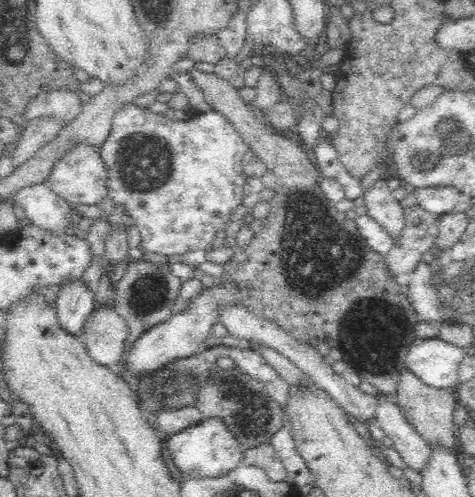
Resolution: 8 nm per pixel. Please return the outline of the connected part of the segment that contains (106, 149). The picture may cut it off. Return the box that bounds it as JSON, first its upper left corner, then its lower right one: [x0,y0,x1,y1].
[98,104,248,257]

